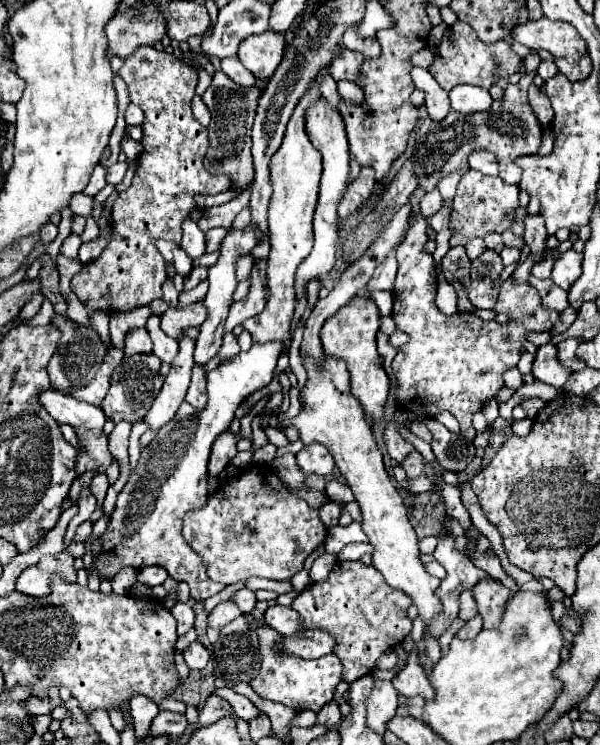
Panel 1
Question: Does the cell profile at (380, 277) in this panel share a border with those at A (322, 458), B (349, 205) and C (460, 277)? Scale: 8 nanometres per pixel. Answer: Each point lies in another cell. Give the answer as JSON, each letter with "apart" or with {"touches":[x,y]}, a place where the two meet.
{"A":"apart","B":"apart","C":"apart"}

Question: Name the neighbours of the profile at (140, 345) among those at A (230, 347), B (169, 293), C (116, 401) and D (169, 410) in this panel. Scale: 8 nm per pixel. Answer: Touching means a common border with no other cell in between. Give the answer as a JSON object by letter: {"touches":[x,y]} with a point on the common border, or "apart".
{"A":"apart","B":"apart","C":{"touches":[138,353]},"D":"apart"}

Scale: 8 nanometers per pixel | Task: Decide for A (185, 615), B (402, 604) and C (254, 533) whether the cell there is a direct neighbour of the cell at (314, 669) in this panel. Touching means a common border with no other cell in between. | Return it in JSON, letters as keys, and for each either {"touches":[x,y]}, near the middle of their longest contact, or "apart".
{"A":"apart","B":{"touches":[341,663]},"C":"apart"}

